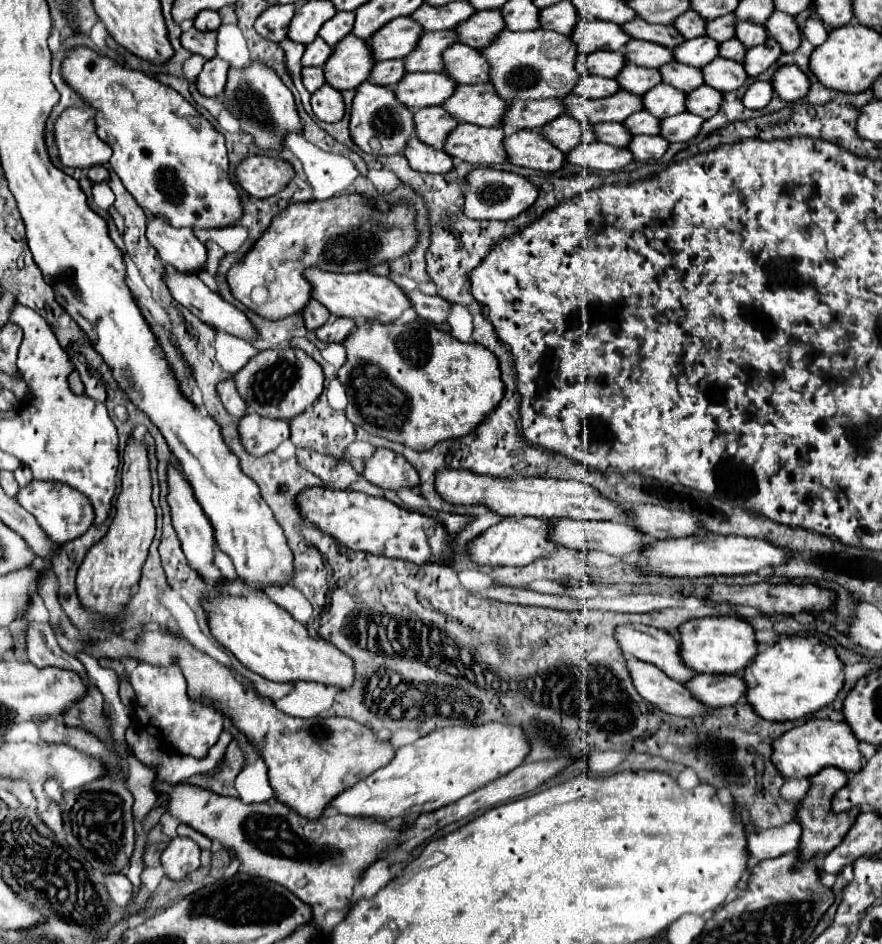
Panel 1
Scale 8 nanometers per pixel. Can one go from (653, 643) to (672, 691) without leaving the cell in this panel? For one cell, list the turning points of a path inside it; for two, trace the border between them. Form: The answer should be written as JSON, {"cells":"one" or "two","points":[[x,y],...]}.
{"cells":"two","points":[[627,658],[633,657],[643,662],[650,662],[652,665],[658,666],[663,670],[667,676],[683,684]]}

